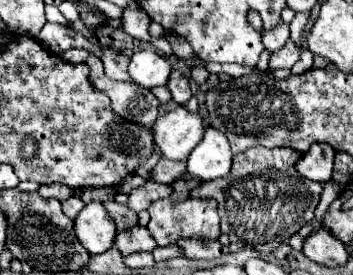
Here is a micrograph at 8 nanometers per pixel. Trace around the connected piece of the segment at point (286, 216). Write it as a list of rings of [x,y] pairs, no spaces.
[[[252,147],[242,157],[234,159],[232,171],[226,181],[208,181],[198,185],[192,191],[192,197],[208,197],[218,203],[220,215],[220,231],[230,237],[238,247],[250,247],[260,253],[272,253],[282,243],[288,243],[292,235],[296,235],[302,225],[312,221],[314,209],[320,201],[322,185],[304,179],[296,171],[296,163],[302,157],[300,151],[292,147]]]

